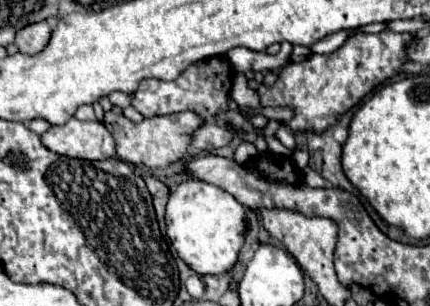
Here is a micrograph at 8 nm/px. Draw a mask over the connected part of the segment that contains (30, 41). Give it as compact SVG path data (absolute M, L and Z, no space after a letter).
M46 21L26 25L16 33L18 49L22 53L28 53L28 55L34 55L34 53L42 51L42 47L46 47L48 39L50 39L50 27L48 27Z

